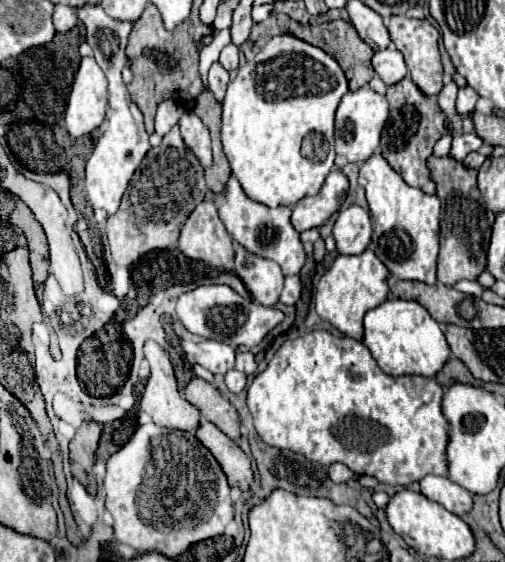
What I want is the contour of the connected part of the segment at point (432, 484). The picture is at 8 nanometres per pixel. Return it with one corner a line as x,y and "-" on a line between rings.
427,475
425,479
421,479
421,493
431,501
441,503
455,515
463,515
473,509
473,495
447,477

